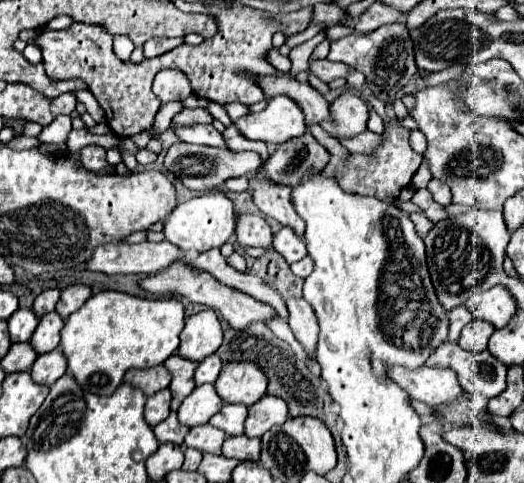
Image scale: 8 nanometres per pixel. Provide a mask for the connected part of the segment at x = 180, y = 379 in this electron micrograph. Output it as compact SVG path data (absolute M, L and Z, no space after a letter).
M171 355L163 365L165 365L165 367L169 369L169 373L173 375L173 381L171 381L171 385L169 385L171 395L173 395L171 409L177 411L179 405L183 403L183 399L195 389L193 373L195 373L197 363L195 363L195 361L189 361L189 359L183 359L183 357L179 357L179 355Z

